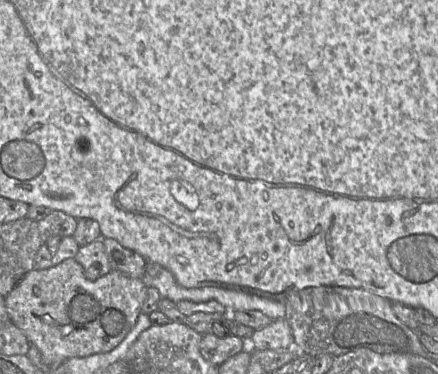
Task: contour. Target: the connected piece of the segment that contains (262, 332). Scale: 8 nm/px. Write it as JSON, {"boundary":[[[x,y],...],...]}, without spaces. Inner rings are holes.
{"boundary":[[[285,318],[272,320],[267,326],[254,330],[250,338],[243,339],[243,351],[288,349],[293,346],[292,330]]]}

